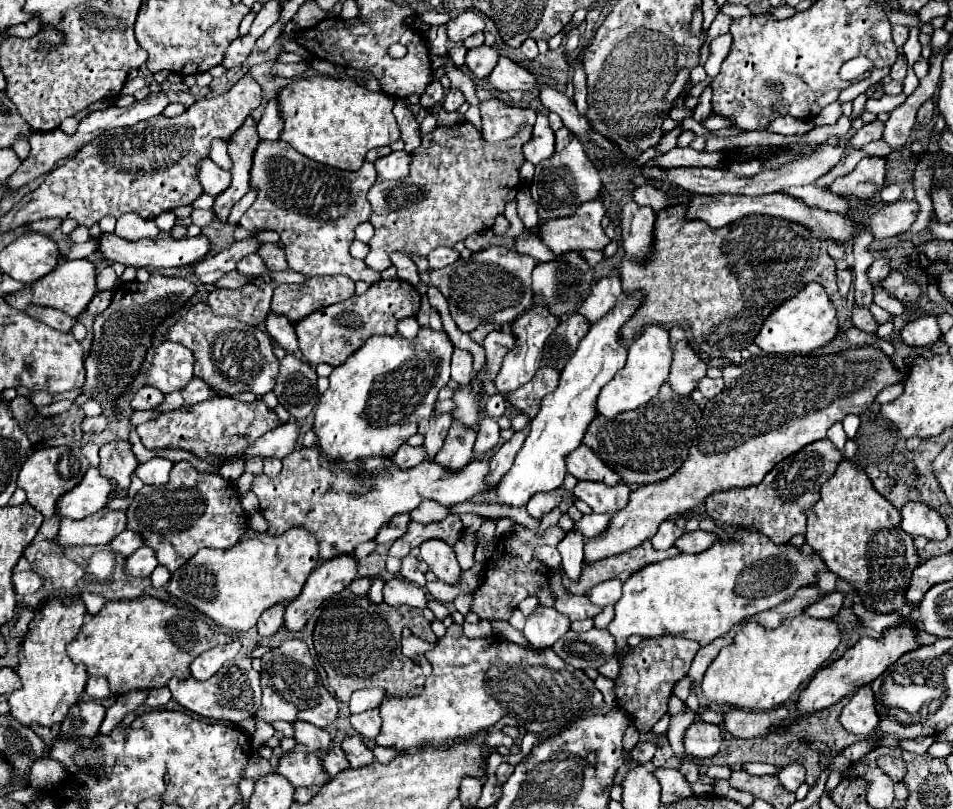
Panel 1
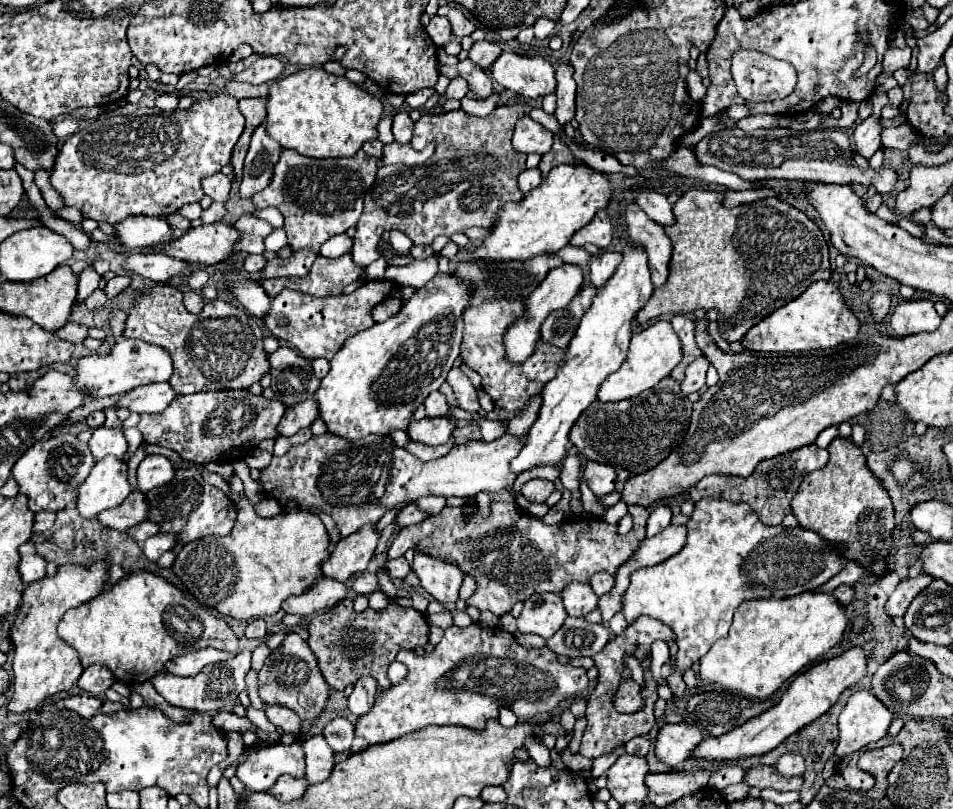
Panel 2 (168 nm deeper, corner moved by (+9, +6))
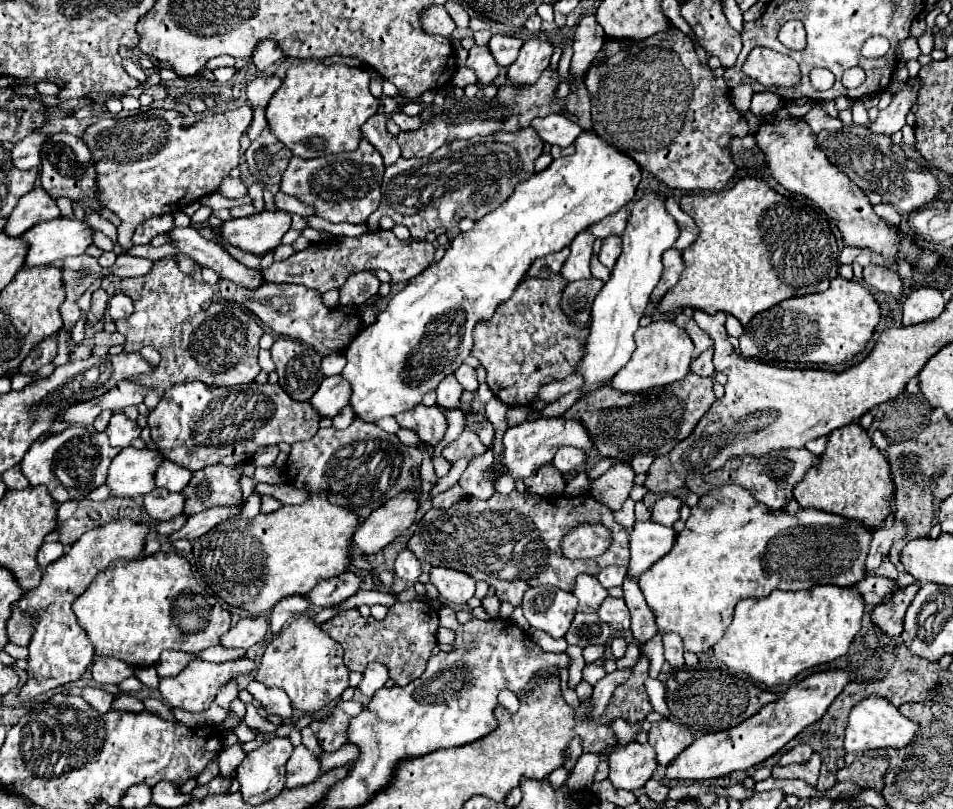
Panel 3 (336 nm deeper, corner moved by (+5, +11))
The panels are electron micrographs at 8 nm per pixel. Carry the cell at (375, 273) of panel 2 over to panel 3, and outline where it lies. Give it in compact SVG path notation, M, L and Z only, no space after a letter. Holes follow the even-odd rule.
M368 271L354 273L354 277L348 277L346 285L340 287L338 305L362 305L368 297L378 293L378 287L380 287L380 281L376 279L376 275Z

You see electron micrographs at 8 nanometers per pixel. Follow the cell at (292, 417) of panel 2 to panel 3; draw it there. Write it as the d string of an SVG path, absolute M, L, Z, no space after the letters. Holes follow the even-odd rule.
M342 375L326 377L320 389L310 399L310 403L318 409L322 417L338 415L340 409L348 405L348 401L350 401L350 383L344 381Z

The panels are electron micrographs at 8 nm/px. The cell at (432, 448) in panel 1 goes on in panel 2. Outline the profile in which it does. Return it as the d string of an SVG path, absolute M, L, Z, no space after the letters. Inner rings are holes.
M438 390L432 392L424 400L424 408L426 408L426 416L428 418L436 418L436 416L446 416L448 414L448 402L446 402L446 398Z

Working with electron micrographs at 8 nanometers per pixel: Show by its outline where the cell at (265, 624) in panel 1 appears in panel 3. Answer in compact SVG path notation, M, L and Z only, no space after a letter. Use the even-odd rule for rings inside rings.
M266 617L240 619L228 633L222 635L220 645L226 649L248 649L264 639L266 629L268 629Z

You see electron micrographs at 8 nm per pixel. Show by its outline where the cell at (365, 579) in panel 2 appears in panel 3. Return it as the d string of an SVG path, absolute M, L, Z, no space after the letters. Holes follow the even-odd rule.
M348 571L338 577L330 577L326 581L318 581L318 585L304 597L310 601L310 605L326 609L332 605L340 605L342 601L352 597L360 587L362 587L362 579L356 573Z

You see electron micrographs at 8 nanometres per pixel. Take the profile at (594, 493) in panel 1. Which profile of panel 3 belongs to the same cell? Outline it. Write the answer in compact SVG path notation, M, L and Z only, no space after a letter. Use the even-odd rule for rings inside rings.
M562 447L558 449L558 453L554 455L552 465L560 471L560 473L572 473L576 469L580 469L580 465L586 461L586 453L582 449L574 449L574 447Z

